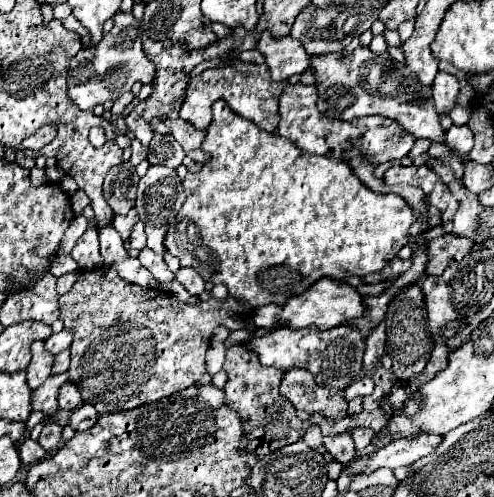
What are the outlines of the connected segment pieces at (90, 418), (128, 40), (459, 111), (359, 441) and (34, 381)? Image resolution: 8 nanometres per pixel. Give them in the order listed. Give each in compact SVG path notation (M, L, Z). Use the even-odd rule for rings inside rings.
M85 403L83 407L75 409L71 413L71 419L69 419L69 425L75 429L75 431L87 431L91 429L99 419L99 411L91 405L91 403Z
M117 13L113 17L115 25L113 29L103 35L101 43L95 47L95 75L89 77L85 83L71 85L69 97L75 105L79 105L83 111L91 111L95 105L105 103L109 99L117 99L121 93L131 91L131 85L135 81L151 83L155 75L155 65L145 57L143 51L143 29L141 21L133 17L133 13Z
M457 104L449 112L448 115L452 119L453 123L456 125L467 124L470 119L470 111L463 108L461 105Z
M359 427L351 435L353 435L355 447L357 447L357 455L361 455L365 451L365 447L371 443L371 439L375 437L375 431L373 429L367 429L367 427Z
M35 341L31 345L31 353L33 353L33 359L27 367L27 383L31 389L37 389L51 375L53 355L45 349L43 341Z

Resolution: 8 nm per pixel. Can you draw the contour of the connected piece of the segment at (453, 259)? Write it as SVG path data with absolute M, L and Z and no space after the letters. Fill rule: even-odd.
M453 233L441 235L437 239L429 241L429 263L427 263L427 275L441 275L449 265L459 263L471 249L473 241L467 237L457 237Z

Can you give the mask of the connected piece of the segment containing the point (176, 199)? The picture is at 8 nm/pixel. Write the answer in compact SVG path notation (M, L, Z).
M149 167L147 175L139 181L135 209L137 209L139 217L141 217L141 221L147 225L145 227L145 231L147 231L147 247L153 249L157 255L165 253L163 237L167 233L167 225L169 225L169 221L175 219L175 215L181 209L183 201L185 201L185 191L181 187L181 179L169 167Z

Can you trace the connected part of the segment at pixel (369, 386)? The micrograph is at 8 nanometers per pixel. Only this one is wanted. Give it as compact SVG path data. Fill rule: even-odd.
M361 377L345 389L345 399L351 401L355 397L365 397L365 395L371 395L371 393L373 393L373 381L369 377Z

